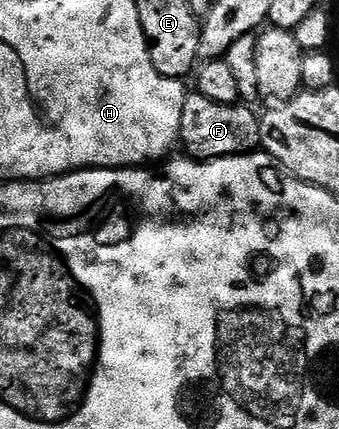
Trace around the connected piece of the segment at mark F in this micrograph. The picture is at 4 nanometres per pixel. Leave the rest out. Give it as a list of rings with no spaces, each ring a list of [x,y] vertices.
[[[198,91],[184,98],[180,141],[189,158],[197,161],[213,161],[219,157],[234,157],[253,152],[260,145],[260,117],[252,114],[244,103],[223,105],[206,99]]]

